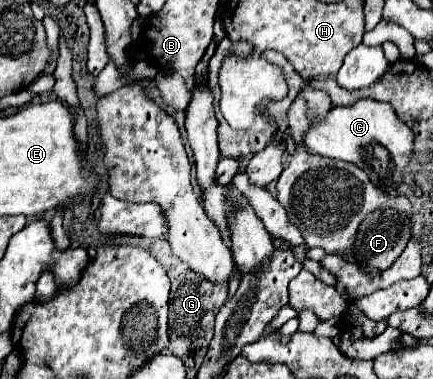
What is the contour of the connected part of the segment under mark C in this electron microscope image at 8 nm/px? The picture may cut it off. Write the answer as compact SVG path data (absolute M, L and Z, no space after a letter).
M360 99L350 107L332 107L326 121L314 123L306 133L306 147L312 153L354 163L380 187L386 195L396 197L402 185L402 173L414 155L414 133L402 123L388 103Z

